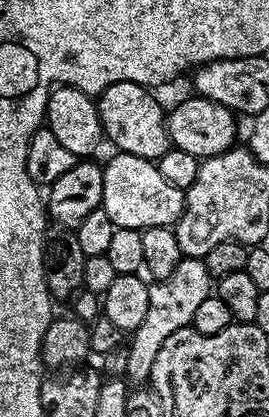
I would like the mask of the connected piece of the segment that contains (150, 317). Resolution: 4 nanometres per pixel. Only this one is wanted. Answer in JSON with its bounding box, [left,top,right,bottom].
[124,257,214,385]

